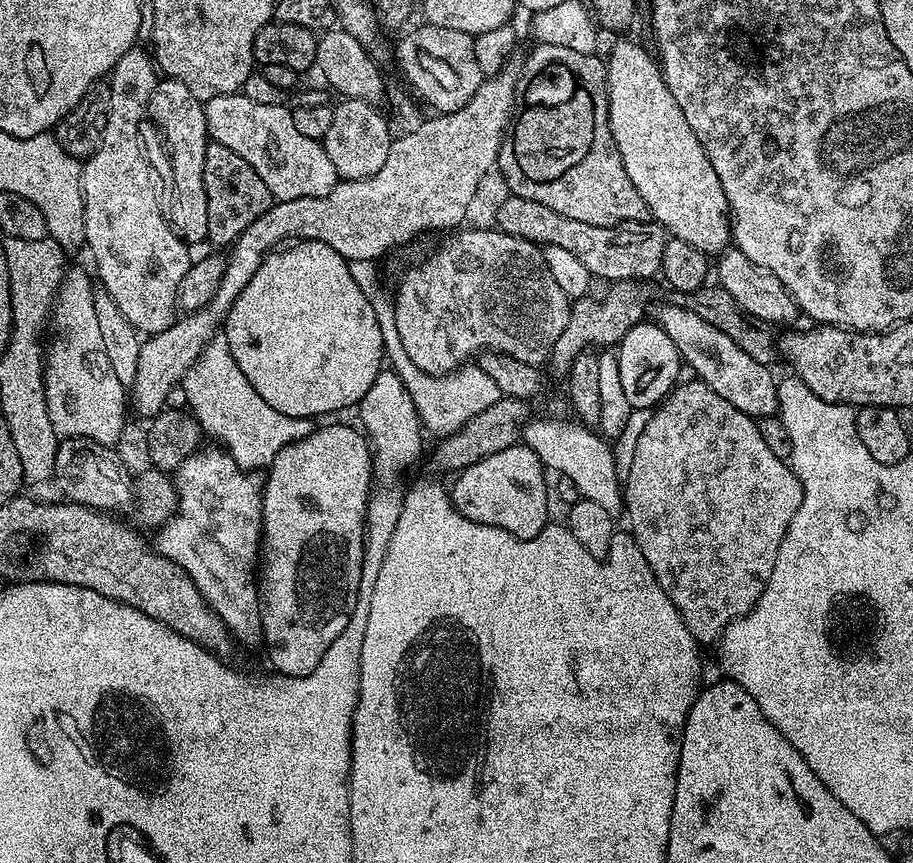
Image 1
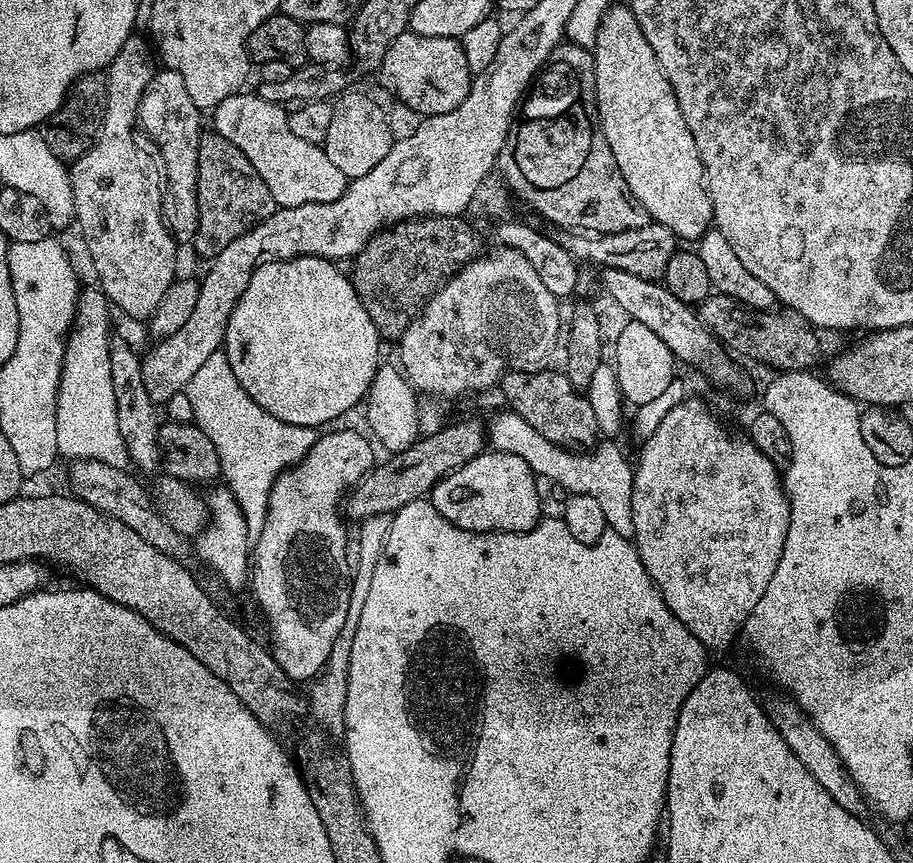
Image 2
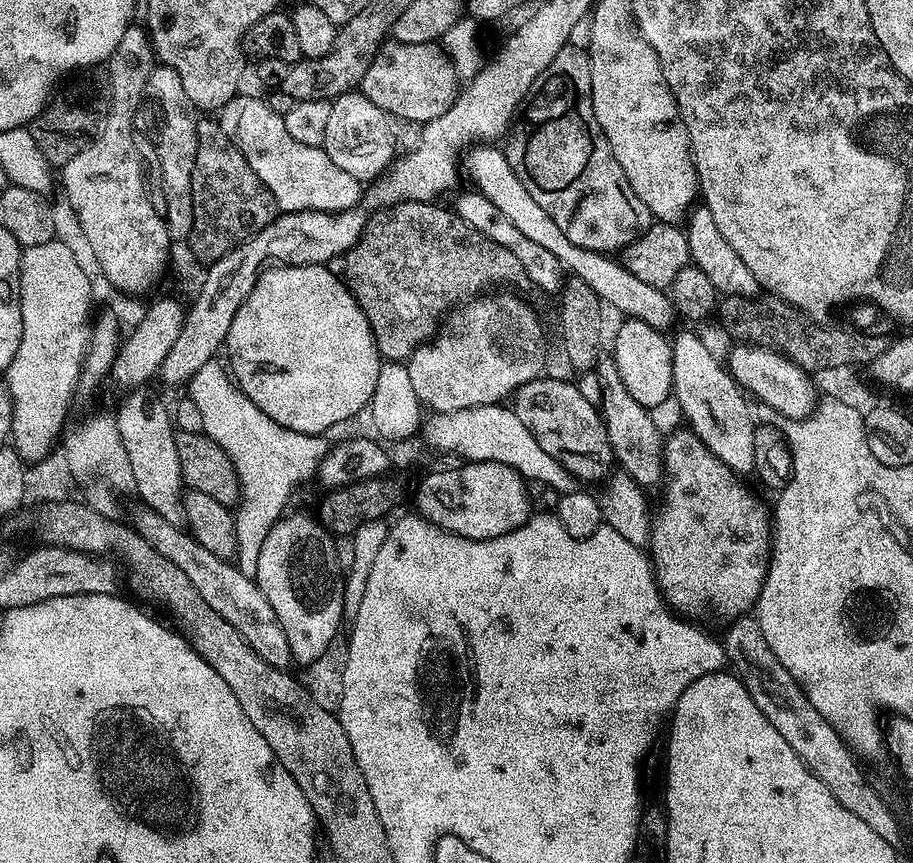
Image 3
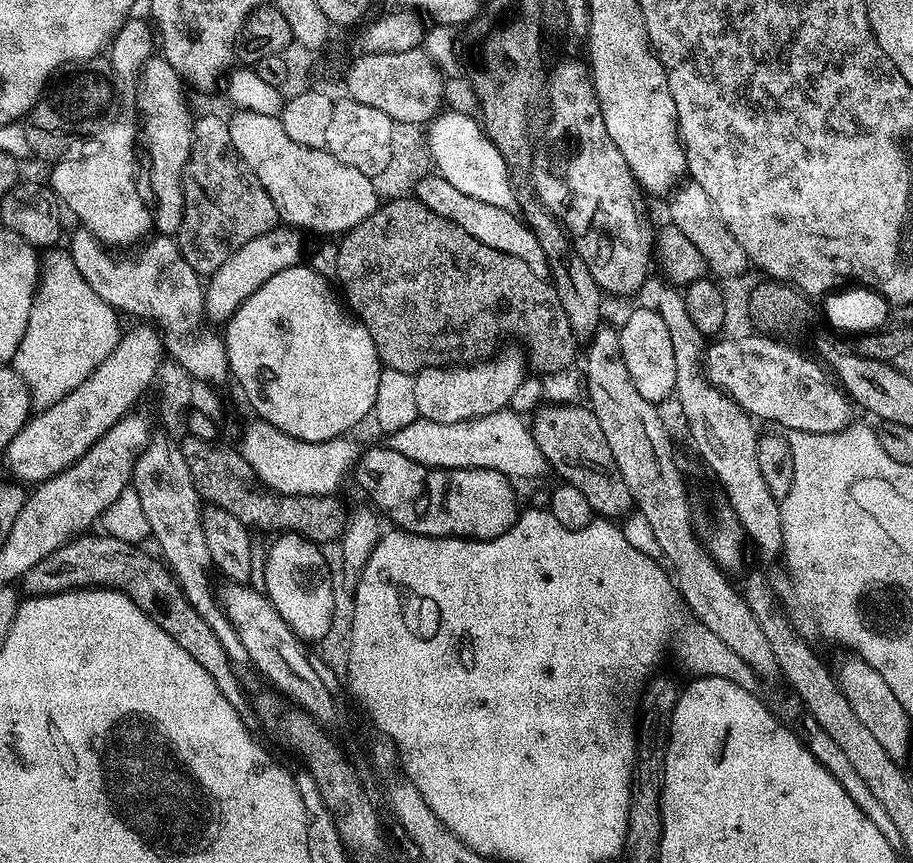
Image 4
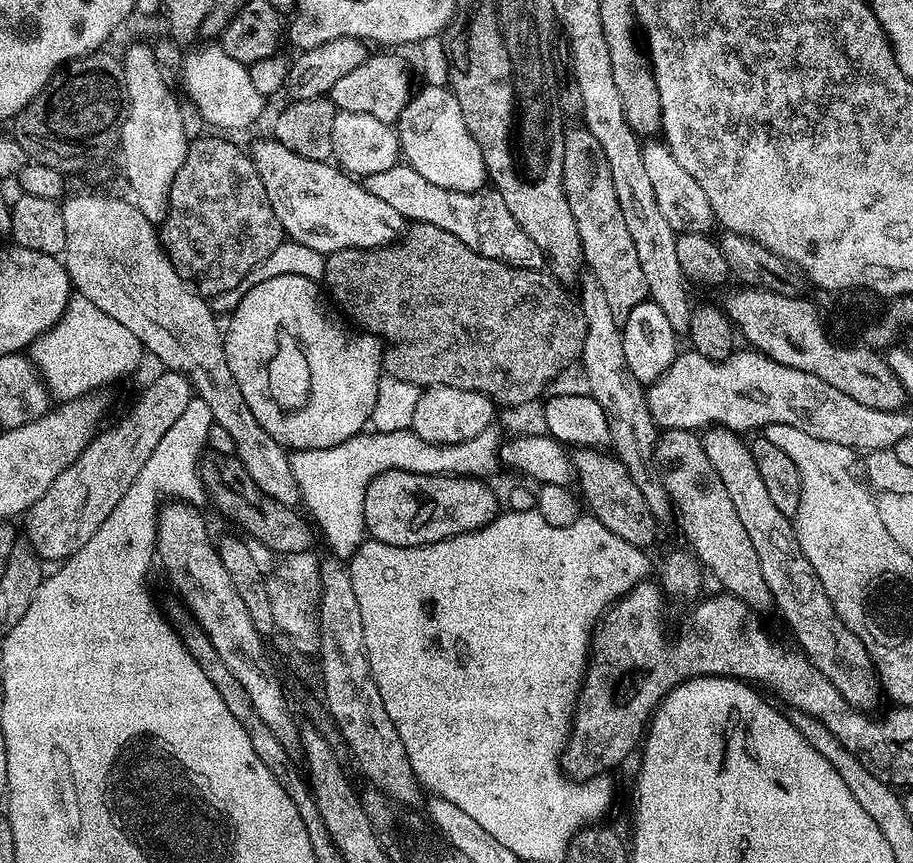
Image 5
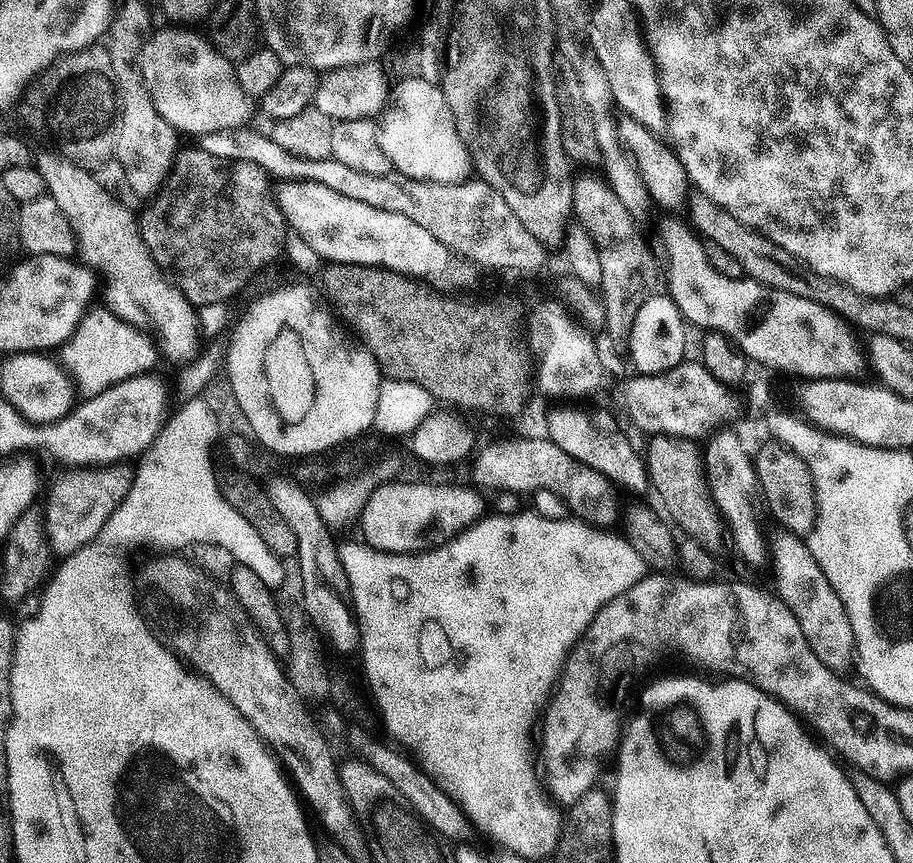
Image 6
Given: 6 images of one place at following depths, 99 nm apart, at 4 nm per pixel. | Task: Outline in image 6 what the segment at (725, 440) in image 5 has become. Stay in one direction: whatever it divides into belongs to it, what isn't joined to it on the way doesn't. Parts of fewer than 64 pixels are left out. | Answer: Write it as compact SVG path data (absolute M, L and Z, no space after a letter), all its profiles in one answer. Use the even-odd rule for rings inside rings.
M776 530L766 540L766 552L772 556L772 576L776 579L775 595L798 618L798 626L802 626L802 638L810 642L810 650L818 654L818 658L830 670L844 674L854 664L856 639L850 626L850 618L846 618L846 610L834 594L834 586L826 582L826 574L814 562L814 554L810 554L807 543L793 532Z

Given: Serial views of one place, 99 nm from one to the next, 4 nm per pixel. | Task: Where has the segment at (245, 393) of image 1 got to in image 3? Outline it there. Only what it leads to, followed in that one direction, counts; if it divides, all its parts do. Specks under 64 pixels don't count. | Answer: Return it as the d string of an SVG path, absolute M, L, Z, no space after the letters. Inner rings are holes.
M213 360L202 366L197 374L194 374L186 385L187 397L194 402L203 419L203 433L212 441L218 442L226 452L227 456L234 462L238 483L240 501L235 509L235 534L238 539L235 561L237 568L242 570L246 577L255 579L258 570L259 551L266 542L270 530L285 513L285 506L292 489L303 487L300 480L300 431L290 430L288 427L279 426L272 418L258 410L243 391L233 382L225 365L218 360Z

